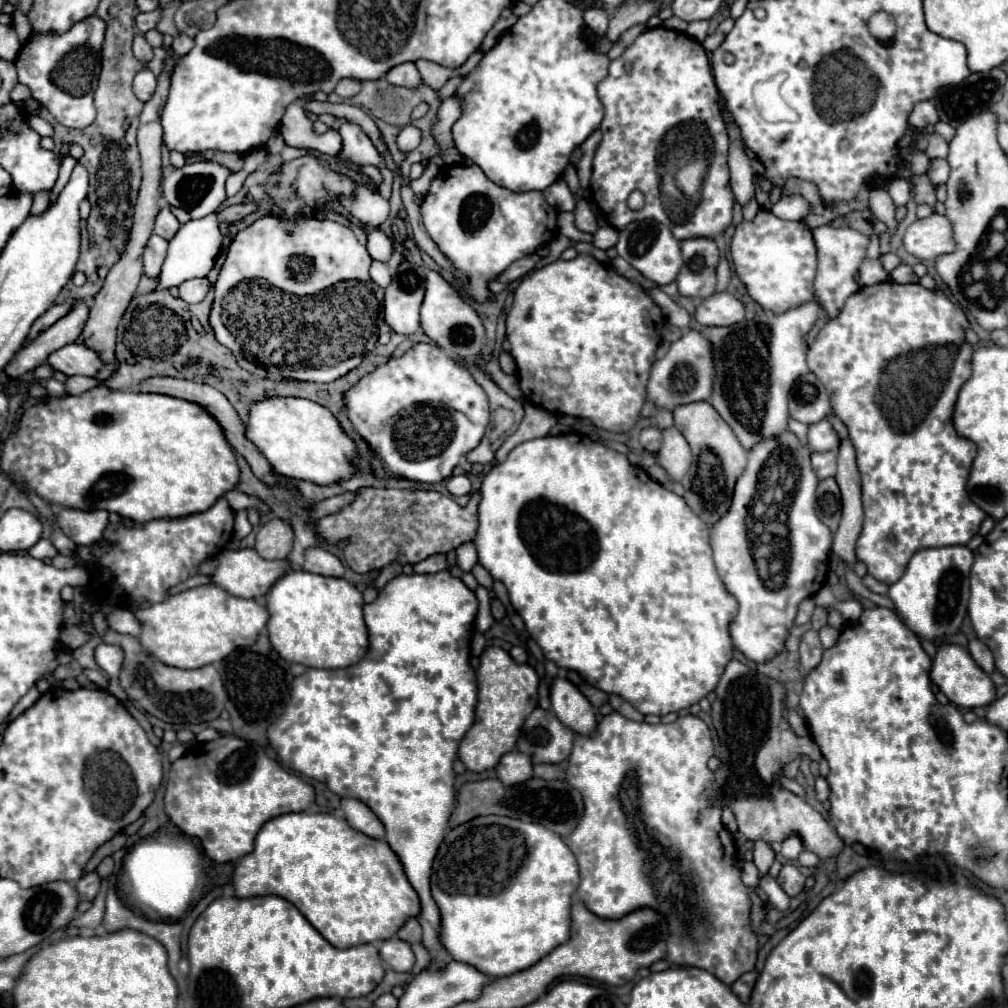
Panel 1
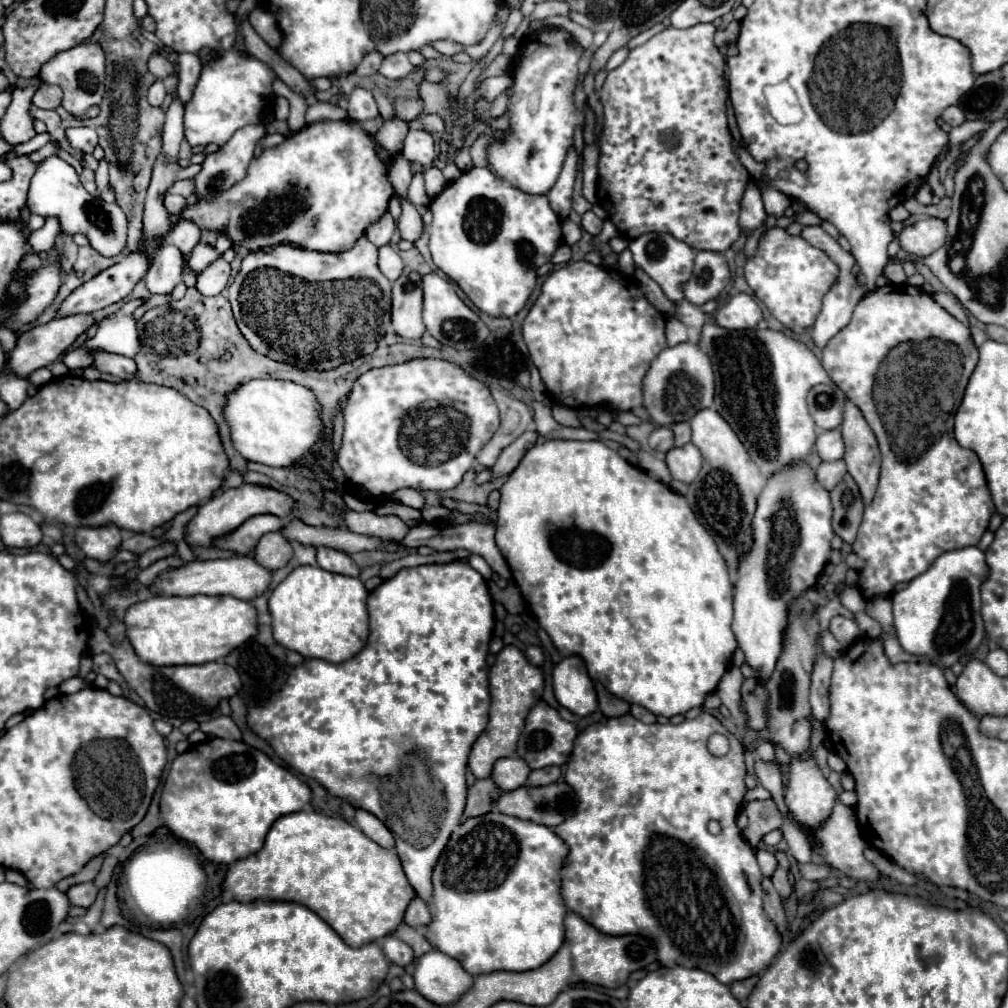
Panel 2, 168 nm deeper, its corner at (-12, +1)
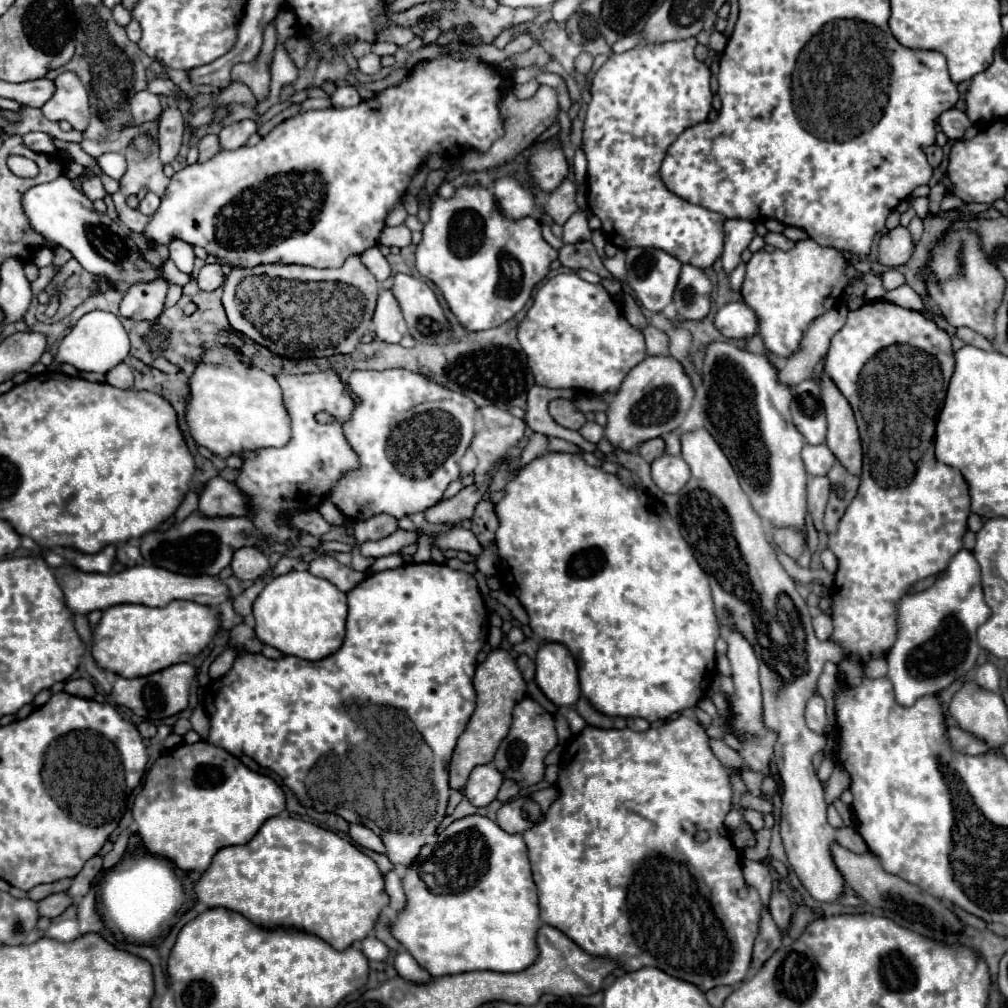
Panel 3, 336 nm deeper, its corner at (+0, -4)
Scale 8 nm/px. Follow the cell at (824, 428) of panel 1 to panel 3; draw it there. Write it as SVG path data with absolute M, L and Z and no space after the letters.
M807 444L807 446L803 446L801 458L803 458L805 470L807 470L809 476L825 476L835 462L835 456L827 448L827 444L819 444L819 446Z

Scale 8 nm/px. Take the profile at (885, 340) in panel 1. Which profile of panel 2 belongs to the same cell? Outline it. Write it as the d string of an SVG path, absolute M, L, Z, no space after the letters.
M885 285L885 287L879 287L879 289L873 289L871 293L867 293L859 305L855 307L855 313L853 313L853 319L847 327L843 327L837 337L833 337L825 347L823 347L823 357L821 357L821 363L827 371L827 375L835 381L835 385L847 395L847 399L859 407L859 411L863 413L865 421L869 423L869 427L873 429L875 437L877 437L877 443L879 443L879 449L881 449L881 479L879 479L879 487L877 487L877 493L871 501L869 507L865 507L865 513L863 513L863 523L859 527L859 533L857 533L857 539L853 543L853 551L867 561L865 569L859 573L861 581L861 591L865 597L877 597L877 595L889 595L893 591L893 587L897 583L907 583L911 581L911 577L917 577L919 573L923 573L923 569L927 569L927 565L931 565L931 561L935 557L939 557L939 553L945 553L945 551L951 551L951 549L961 549L961 547L969 547L969 545L977 545L981 535L987 531L989 527L989 519L991 515L995 513L995 505L991 501L991 495L989 495L989 489L987 489L987 483L985 483L985 473L983 473L983 467L981 467L981 461L979 457L975 457L975 453L971 453L971 449L963 449L955 437L953 437L953 419L955 419L955 409L959 409L959 401L963 399L963 393L965 393L965 387L967 387L967 381L971 377L971 373L975 371L975 365L979 361L979 353L977 353L977 347L973 343L973 337L971 337L971 331L969 327L965 327L963 323L959 323L951 313L947 313L929 293L925 293L923 289L919 287L913 287L913 285Z

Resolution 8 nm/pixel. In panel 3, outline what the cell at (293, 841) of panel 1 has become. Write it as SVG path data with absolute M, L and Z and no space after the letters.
M291 816L269 818L247 844L221 848L195 884L195 896L209 908L235 910L255 922L255 926L267 930L305 930L325 940L335 950L345 950L353 942L363 940L373 930L381 908L389 902L383 890L383 876L369 856L339 834Z

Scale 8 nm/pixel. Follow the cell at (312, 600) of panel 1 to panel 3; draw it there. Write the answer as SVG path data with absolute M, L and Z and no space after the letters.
M291 570L273 578L253 602L255 634L261 642L303 660L321 660L339 650L345 638L347 596L331 582Z

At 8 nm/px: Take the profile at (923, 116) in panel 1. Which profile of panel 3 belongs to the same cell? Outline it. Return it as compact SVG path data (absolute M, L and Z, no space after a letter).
M951 108L939 116L939 126L949 140L961 140L965 130L971 126L971 120L963 110Z

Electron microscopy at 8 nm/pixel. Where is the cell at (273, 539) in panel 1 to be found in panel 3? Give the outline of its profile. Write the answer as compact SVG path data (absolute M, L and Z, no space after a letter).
M245 546L233 554L231 570L233 576L239 580L257 580L269 570L269 560L261 550L253 546Z

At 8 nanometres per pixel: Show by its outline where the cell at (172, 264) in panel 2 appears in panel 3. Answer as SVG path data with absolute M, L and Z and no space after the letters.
M165 278L131 286L125 292L123 302L119 306L121 316L131 320L147 320L147 322L157 320L165 310L167 288L169 288L169 282L165 282Z

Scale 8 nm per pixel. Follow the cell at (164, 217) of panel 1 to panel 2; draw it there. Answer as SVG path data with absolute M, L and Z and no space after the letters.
M179 219L171 227L171 231L167 235L167 243L173 243L183 255L189 255L191 249L195 247L195 243L199 241L199 235L201 235L201 229L193 221Z

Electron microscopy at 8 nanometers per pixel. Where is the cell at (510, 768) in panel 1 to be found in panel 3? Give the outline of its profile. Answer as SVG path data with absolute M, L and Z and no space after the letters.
M493 764L477 766L463 788L463 796L473 806L487 806L497 798L501 782L503 782L503 776L499 774L499 770L495 770Z

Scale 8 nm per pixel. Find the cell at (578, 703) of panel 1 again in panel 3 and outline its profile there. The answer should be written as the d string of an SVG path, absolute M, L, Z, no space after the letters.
M545 642L535 658L535 682L557 706L571 706L579 698L577 664L567 646Z

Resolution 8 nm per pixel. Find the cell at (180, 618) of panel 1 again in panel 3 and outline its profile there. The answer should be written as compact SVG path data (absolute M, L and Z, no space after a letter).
M173 600L163 608L141 604L117 604L103 612L93 632L93 660L101 670L123 678L139 678L179 662L191 662L201 654L219 630L219 614L209 606Z

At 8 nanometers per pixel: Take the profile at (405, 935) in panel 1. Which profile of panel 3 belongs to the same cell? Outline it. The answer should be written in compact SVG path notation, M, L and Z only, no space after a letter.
M395 870L385 874L385 892L389 894L389 906L393 910L403 910L405 906L405 892L401 886L401 878L395 874Z

